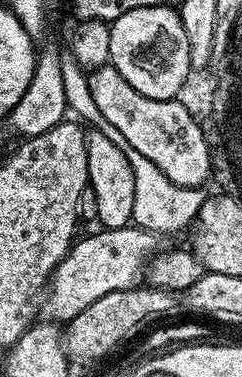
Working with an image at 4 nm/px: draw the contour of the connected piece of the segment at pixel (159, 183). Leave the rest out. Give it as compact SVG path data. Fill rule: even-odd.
M71 59L62 60L62 87L66 87L66 103L69 110L81 122L87 123L91 128L109 139L110 143L114 143L116 147L124 151L127 158L130 159L131 170L134 171L134 211L132 212L133 224L139 229L145 229L150 233L163 235L163 233L176 233L184 227L188 228L195 222L195 217L204 202L206 193L203 188L197 187L182 188L181 185L175 185L164 177L154 163L150 159L146 159L144 155L130 149L129 144L117 127L111 126L106 118L102 115L102 111L98 111L98 107L94 104L94 95L90 95L90 87L88 86L88 73L81 69L75 61Z

